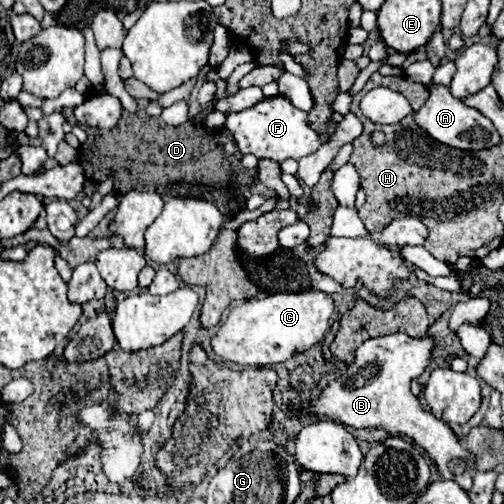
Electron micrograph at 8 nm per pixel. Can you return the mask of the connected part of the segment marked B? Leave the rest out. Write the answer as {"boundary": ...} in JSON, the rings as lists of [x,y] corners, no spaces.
{"boundary":[[[392,333],[386,337],[374,337],[364,341],[356,349],[356,359],[348,365],[346,373],[332,381],[308,407],[316,415],[328,415],[334,421],[346,423],[350,427],[382,427],[392,435],[406,435],[418,443],[438,465],[444,479],[456,481],[464,491],[472,487],[474,465],[470,463],[468,451],[462,447],[450,425],[424,411],[419,398],[412,397],[410,381],[418,379],[430,365],[430,355],[434,349],[434,337],[426,335],[422,339],[412,339],[404,333]]]}

